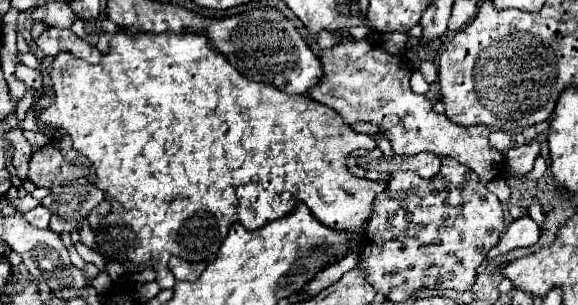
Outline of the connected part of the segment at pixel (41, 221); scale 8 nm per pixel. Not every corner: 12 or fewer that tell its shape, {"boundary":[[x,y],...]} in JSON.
{"boundary":[[36,206],[26,218],[36,228],[48,228],[50,210]]}

